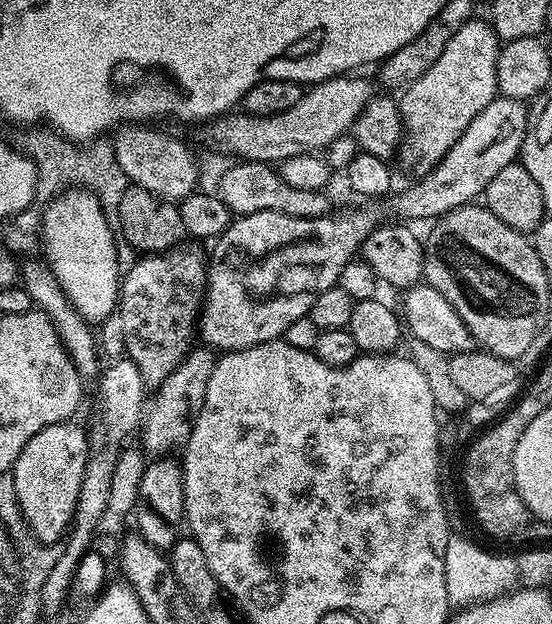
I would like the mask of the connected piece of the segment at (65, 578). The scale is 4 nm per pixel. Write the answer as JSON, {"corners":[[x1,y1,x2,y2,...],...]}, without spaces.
{"corners":[[120,356,116,362,111,362,102,367,101,373,98,375,99,382,99,399,95,402,95,411,91,414,91,423,86,423,87,431,87,459,85,460,85,476,81,476,81,490,77,496,77,508,75,509,74,519,69,527,69,533,66,535,65,543,67,547,62,551,58,551,53,568,49,572,49,576,45,580,45,584,41,587,41,598,44,603,55,602,62,603,70,588,70,582,73,580,75,569,78,562,82,560,83,554,87,553,92,545,95,537,95,529,101,520,101,516,105,512,105,504,109,502,109,483,113,480,113,468,117,466,120,452,123,451,125,443,128,441,127,433,130,432,131,426,138,427,141,422,141,415,145,410,145,398,143,396,148,393,149,387,141,380,141,372,137,372,137,364,133,364,133,360,126,356]]}

